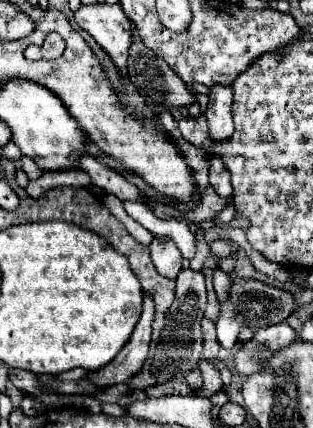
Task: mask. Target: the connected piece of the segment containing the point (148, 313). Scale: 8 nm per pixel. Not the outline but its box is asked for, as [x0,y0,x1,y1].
[115,293,155,385]

